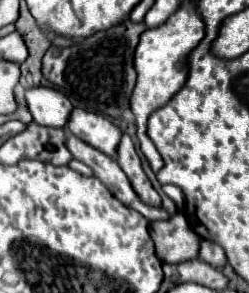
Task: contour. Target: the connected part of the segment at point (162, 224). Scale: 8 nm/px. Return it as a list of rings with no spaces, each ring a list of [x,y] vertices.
[[[178,211],[168,220],[152,223],[150,236],[162,263],[182,263],[198,257],[200,237],[192,229],[184,212]]]

